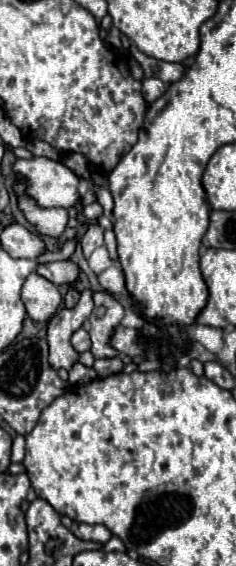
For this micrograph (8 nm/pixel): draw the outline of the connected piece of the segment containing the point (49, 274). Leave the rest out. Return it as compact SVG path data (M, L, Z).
M60 260L50 264L40 264L36 272L44 278L48 278L52 284L68 284L74 286L80 280L80 268L72 260Z

